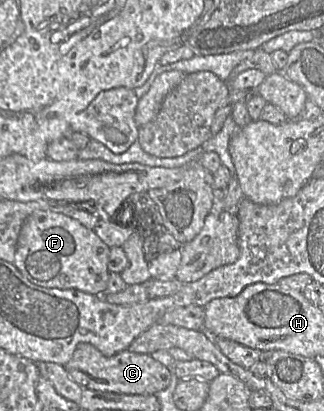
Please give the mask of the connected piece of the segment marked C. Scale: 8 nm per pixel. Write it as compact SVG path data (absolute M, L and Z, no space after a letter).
M80 343L70 361L64 365L69 377L90 390L129 395L155 395L171 382L168 367L152 358L150 354L124 350L111 357L104 356L89 343Z

